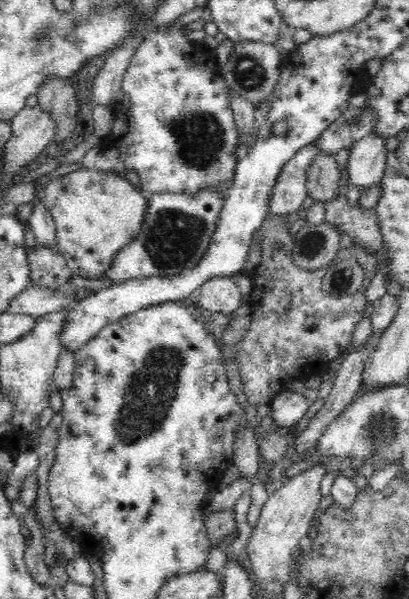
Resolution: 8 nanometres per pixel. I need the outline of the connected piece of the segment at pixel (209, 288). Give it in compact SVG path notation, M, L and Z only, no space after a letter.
M216 277L201 286L197 293L203 309L221 314L231 314L244 304L239 286L231 277Z

